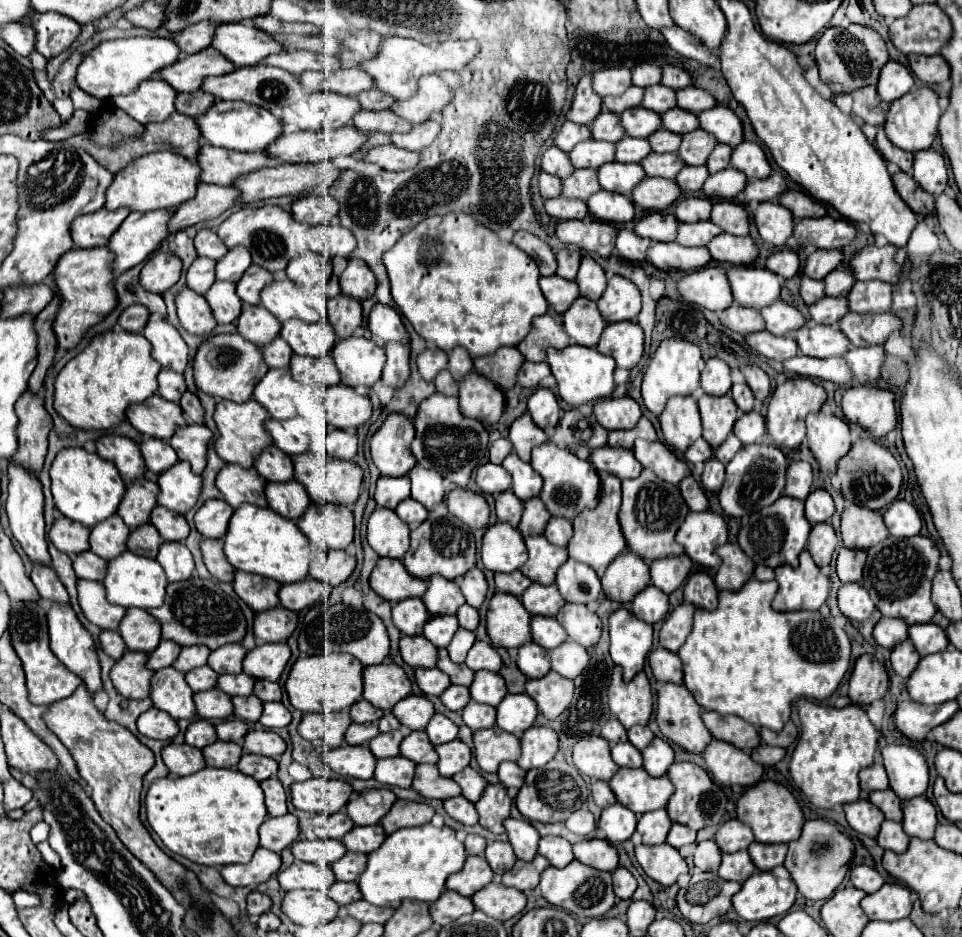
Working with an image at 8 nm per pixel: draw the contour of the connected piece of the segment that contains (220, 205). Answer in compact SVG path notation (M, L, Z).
M200 184L198 192L192 200L180 204L174 210L170 220L170 234L184 230L202 220L218 218L224 210L232 208L240 198L240 192L234 186L218 186L218 184Z

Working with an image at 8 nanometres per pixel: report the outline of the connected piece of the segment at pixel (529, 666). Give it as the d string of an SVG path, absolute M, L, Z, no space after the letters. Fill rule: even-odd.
M528 642L518 648L516 664L524 676L542 678L550 670L550 654L546 648L538 646L536 642Z

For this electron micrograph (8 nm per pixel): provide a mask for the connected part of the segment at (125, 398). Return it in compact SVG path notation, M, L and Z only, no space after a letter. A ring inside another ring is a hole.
M104 332L96 336L76 358L72 358L56 378L56 396L54 408L64 416L72 426L82 430L110 430L120 422L126 422L126 408L130 404L142 404L158 392L158 372L160 364L152 358L152 344L142 334L132 332Z

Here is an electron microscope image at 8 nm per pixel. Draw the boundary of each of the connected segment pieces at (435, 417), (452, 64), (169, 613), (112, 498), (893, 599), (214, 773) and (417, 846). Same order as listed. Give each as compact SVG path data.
M440 392L426 398L414 418L416 438L412 442L412 454L420 466L436 470L442 478L464 488L472 476L472 470L482 464L488 450L486 428L472 418L466 418L458 410L458 398L444 396Z
M388 38L382 42L382 48L376 58L364 62L360 68L376 80L376 88L394 96L396 100L406 100L412 94L416 94L418 78L430 72L442 72L442 70L462 70L472 58L478 54L478 42L476 40L448 40L436 46L426 46L410 38Z
M192 576L184 582L170 582L166 586L164 604L148 610L162 624L162 638L174 640L180 646L204 644L216 650L230 642L242 642L246 636L246 620L234 598L230 598L216 582Z
M64 448L62 452L58 452L50 468L50 478L52 478L52 494L56 508L66 518L80 522L88 528L114 516L126 492L118 468L112 462L100 458L98 454L86 452L84 448Z
M888 536L884 542L868 548L868 560L864 566L862 586L868 590L872 602L882 612L882 616L902 618L908 626L930 622L936 614L936 606L930 600L932 580L938 572L940 552L936 544L926 536L896 538Z
M204 768L184 778L156 780L144 804L148 824L164 846L204 866L248 864L258 848L258 828L268 818L260 782L226 768Z
M432 824L400 828L390 834L384 844L368 854L368 868L358 880L362 898L374 906L398 908L404 898L434 902L442 892L446 878L462 870L466 860L464 844L456 838L456 832L448 826L436 828Z

